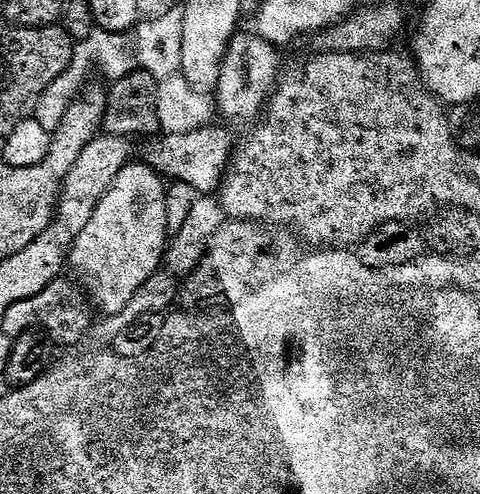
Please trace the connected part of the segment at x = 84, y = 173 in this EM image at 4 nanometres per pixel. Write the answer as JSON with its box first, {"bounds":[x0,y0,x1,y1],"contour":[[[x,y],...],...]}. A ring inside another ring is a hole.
{"bounds":[42,134,132,250],"contour":[[[100,134],[83,148],[61,190],[53,221],[42,236],[43,241],[50,242],[52,249],[58,250],[64,245],[64,247],[71,245],[81,234],[82,229],[86,228],[86,224],[90,222],[90,218],[96,210],[97,203],[103,198],[117,175],[129,165],[132,154],[130,142],[127,137]],[[68,206],[84,206],[84,210],[78,211],[77,214],[68,214]]]}

